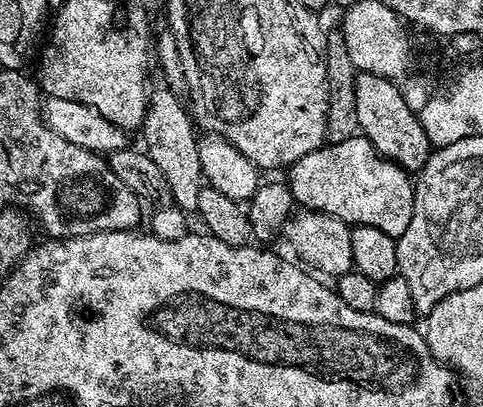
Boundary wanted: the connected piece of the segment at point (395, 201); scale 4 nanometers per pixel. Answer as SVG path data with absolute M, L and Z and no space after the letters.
M362 135L344 141L324 143L318 149L309 151L309 155L289 166L285 180L291 187L291 195L296 206L327 213L330 217L341 219L352 227L357 225L377 227L377 231L385 231L385 235L397 239L405 231L405 227L409 227L409 219L413 219L415 187L408 170L382 157L373 147L373 143L369 143L369 139Z

